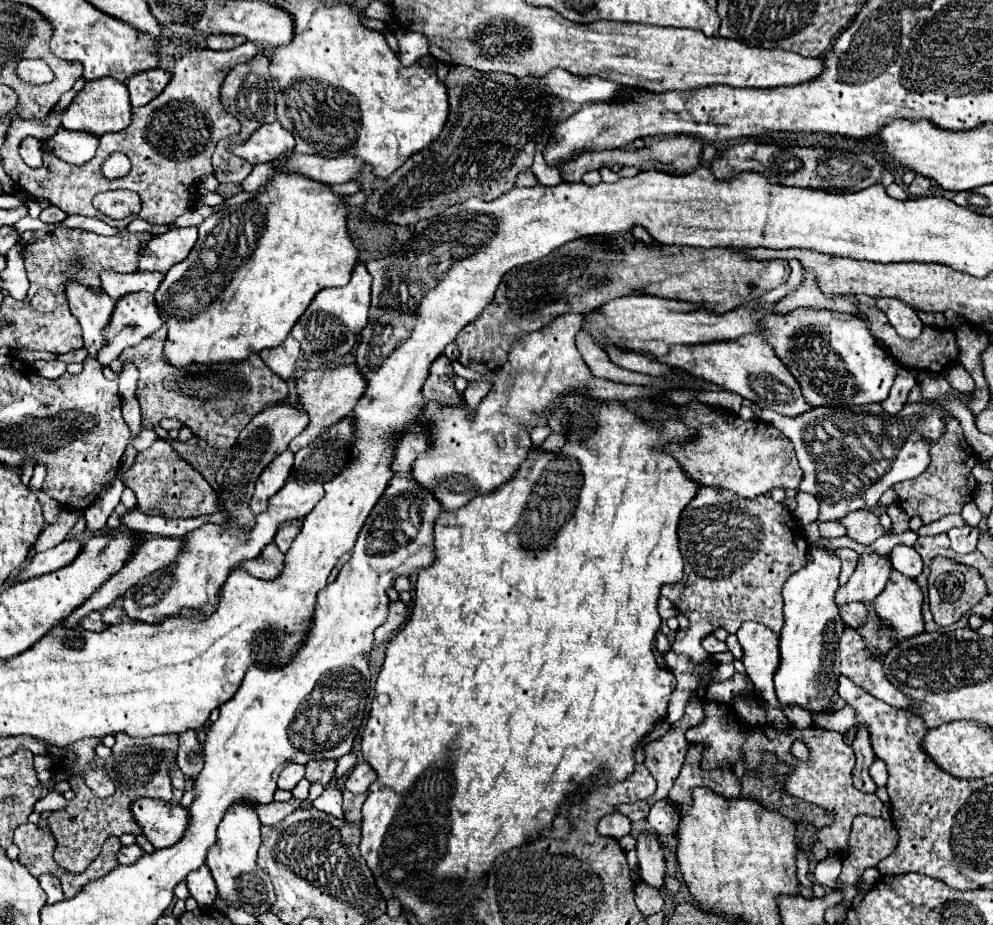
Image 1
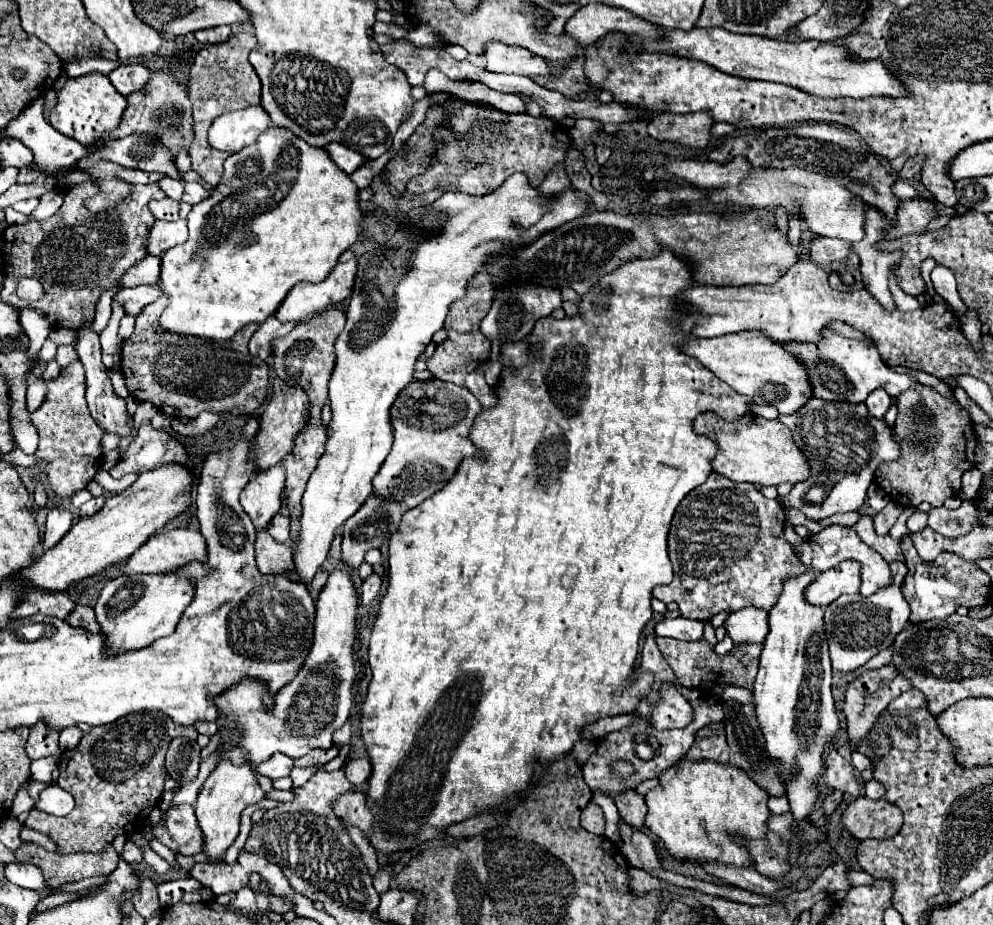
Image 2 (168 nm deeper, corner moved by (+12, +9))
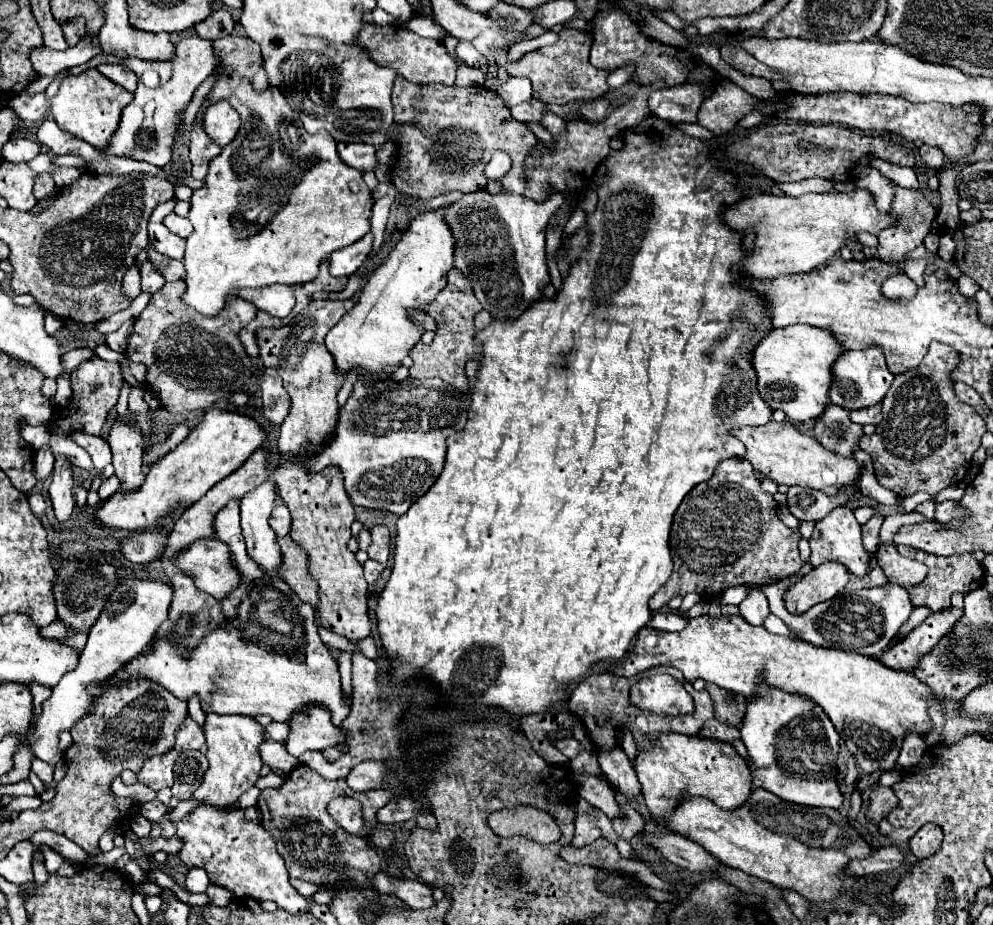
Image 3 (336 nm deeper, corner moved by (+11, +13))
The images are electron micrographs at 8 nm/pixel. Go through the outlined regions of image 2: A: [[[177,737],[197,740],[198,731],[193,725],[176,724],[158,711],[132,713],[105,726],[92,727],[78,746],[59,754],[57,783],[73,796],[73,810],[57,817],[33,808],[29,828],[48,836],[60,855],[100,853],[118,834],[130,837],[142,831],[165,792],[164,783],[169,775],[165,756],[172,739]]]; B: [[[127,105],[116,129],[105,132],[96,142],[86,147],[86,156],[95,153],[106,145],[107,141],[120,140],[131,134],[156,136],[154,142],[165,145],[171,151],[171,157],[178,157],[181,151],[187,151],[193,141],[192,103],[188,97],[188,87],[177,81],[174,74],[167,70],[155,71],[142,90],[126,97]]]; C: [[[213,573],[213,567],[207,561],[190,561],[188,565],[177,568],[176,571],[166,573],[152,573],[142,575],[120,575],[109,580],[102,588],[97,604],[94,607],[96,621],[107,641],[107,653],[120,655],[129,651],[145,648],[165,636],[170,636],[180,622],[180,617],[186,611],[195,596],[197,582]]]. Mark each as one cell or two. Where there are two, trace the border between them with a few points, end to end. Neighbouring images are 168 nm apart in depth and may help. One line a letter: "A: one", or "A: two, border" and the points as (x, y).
A: one
B: one
C: one

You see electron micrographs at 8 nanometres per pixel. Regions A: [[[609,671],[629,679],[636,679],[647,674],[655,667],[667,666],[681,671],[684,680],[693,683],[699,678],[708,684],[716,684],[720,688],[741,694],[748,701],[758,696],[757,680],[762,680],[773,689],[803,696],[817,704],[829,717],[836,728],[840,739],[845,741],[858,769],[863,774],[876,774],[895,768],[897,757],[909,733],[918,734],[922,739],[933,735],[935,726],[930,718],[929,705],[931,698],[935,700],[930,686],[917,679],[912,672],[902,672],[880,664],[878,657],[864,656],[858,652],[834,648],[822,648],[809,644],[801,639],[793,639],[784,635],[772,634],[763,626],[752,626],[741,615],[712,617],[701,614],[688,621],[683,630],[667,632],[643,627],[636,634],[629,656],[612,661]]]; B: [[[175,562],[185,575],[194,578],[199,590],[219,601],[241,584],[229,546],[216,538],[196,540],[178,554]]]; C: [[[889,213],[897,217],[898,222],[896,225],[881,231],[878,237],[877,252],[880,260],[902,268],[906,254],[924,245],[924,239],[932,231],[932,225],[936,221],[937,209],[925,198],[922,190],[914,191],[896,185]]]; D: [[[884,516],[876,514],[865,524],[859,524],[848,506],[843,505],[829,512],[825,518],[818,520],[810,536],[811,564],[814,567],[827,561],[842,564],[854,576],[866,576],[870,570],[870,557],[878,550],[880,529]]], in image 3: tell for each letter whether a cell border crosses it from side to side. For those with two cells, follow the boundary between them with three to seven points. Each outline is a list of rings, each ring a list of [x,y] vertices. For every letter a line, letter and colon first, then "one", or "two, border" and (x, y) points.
A: one
B: one
C: one
D: two, border (861, 524), (861, 542), (863, 547), (871, 554)

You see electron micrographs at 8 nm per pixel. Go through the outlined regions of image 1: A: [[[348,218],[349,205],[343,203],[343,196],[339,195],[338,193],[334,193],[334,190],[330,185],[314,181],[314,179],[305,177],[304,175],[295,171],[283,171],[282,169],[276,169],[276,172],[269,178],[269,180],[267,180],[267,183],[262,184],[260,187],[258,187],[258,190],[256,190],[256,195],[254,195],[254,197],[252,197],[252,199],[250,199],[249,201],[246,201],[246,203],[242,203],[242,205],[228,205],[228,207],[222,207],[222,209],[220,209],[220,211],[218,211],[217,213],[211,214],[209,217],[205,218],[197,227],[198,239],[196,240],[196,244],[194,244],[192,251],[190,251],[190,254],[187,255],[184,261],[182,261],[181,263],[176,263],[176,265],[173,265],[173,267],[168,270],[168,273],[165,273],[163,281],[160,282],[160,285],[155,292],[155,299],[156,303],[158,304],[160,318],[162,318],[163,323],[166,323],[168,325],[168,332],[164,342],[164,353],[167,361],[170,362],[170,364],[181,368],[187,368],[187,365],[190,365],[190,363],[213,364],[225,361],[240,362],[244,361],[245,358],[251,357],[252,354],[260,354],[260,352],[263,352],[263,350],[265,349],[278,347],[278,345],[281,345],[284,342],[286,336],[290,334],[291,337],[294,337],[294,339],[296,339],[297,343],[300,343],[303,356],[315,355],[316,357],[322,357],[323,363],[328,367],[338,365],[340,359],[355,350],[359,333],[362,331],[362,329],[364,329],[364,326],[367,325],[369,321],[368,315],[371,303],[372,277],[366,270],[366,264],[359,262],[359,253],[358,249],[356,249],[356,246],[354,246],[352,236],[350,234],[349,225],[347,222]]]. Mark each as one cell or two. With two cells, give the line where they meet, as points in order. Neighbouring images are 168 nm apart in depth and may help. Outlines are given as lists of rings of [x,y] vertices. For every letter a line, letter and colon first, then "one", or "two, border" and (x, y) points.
A: two, border (358, 261), (351, 270), (349, 281), (341, 286), (322, 289), (308, 303), (289, 333)

